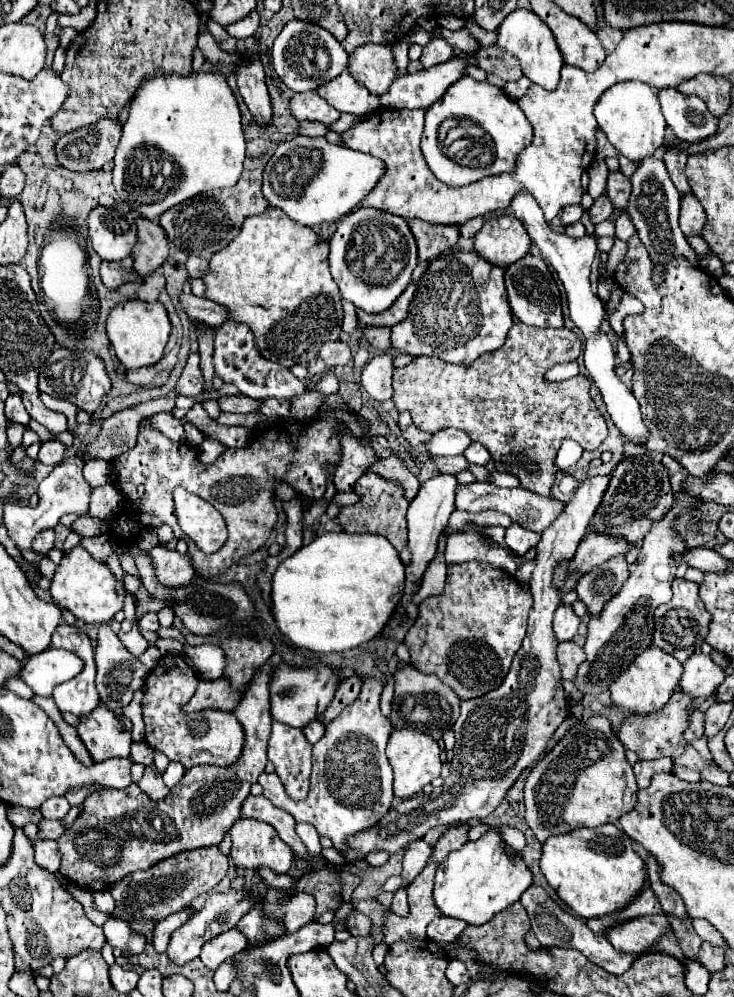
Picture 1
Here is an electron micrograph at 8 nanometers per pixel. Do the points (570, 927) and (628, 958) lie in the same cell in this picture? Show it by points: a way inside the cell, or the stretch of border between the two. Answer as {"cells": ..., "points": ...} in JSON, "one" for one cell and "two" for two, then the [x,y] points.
{"cells":"one","points":[[612,954]]}

